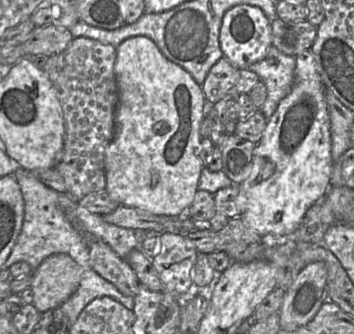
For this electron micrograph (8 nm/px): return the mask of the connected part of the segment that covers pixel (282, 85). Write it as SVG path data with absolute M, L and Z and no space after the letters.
M271 46L262 61L248 68L266 85L267 98L259 110L267 119L275 112L279 102L290 93L294 83L295 67L295 57L285 55Z

